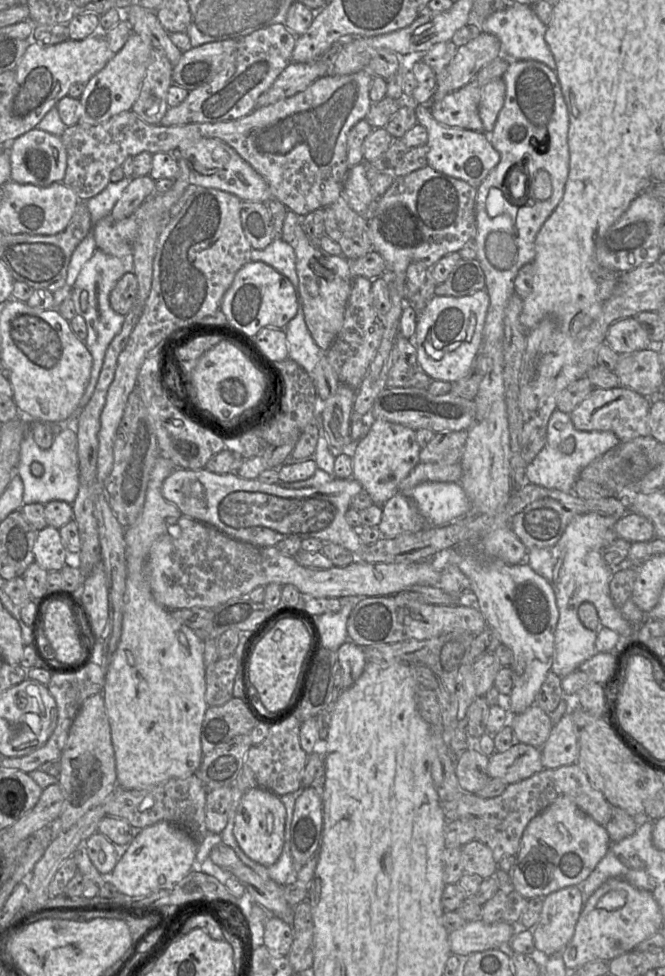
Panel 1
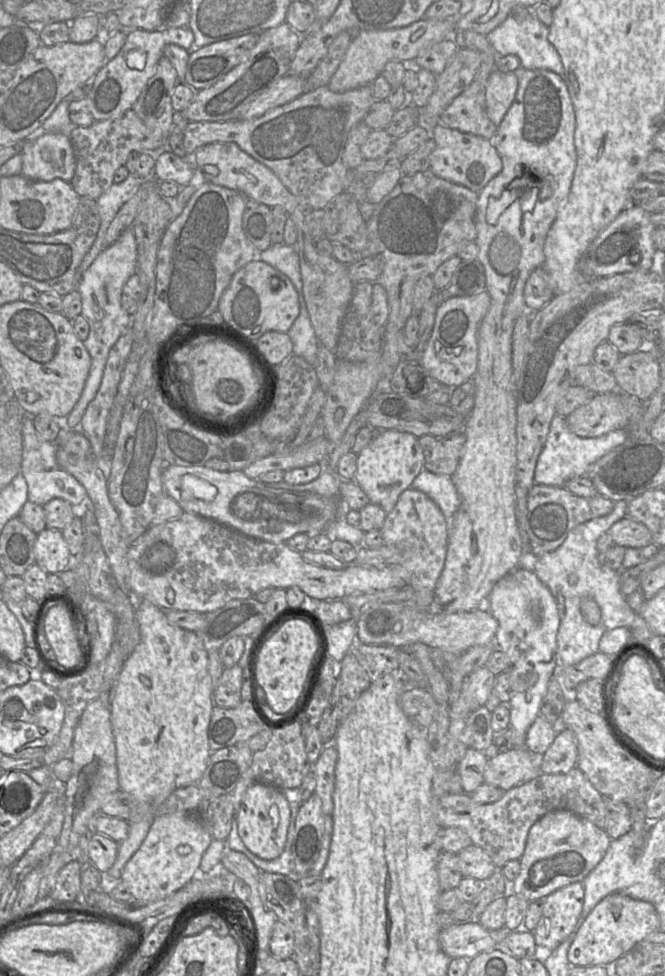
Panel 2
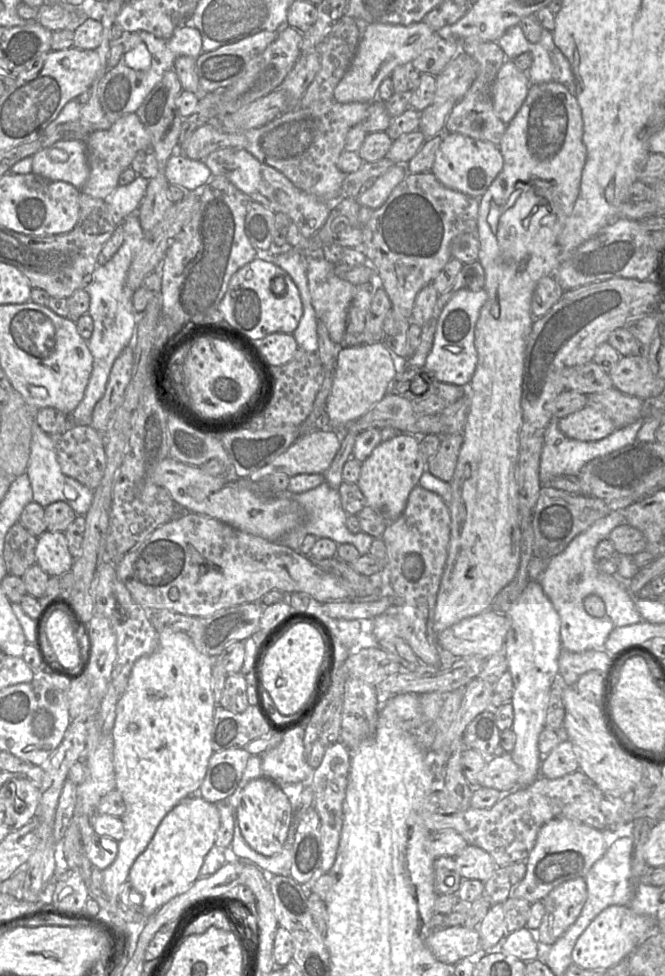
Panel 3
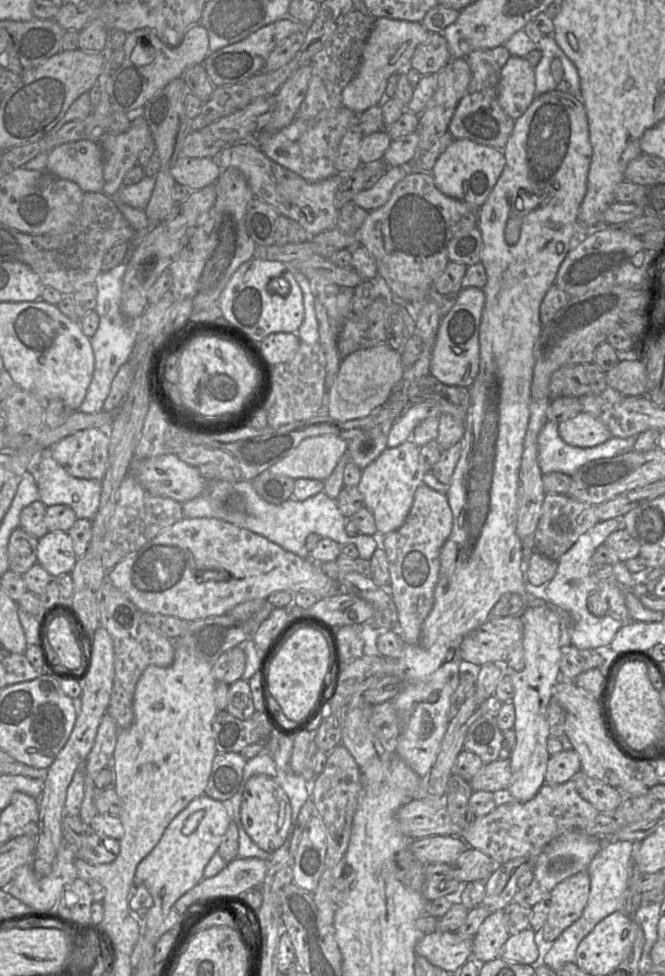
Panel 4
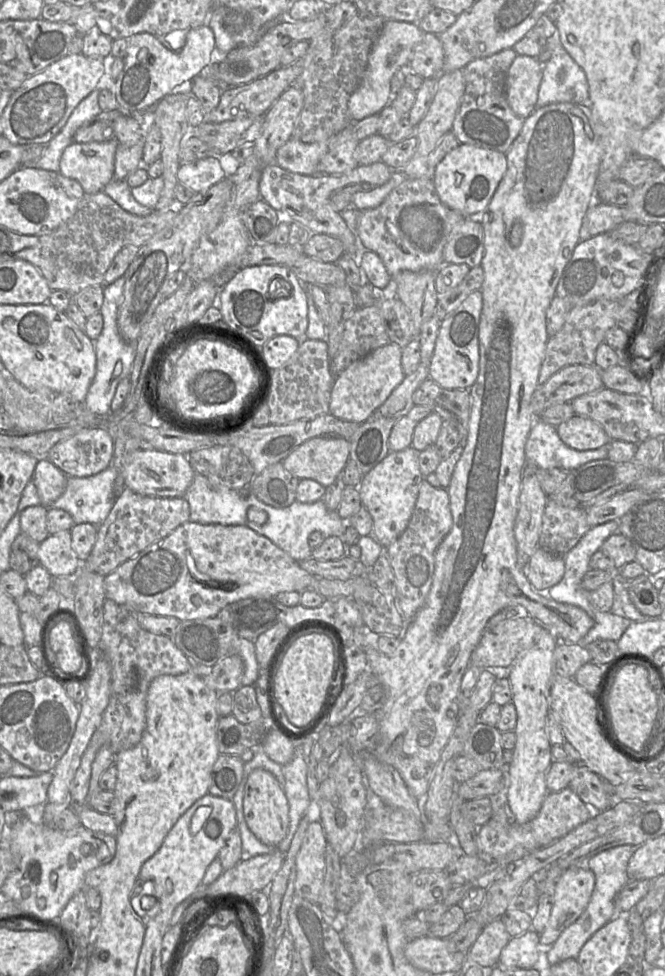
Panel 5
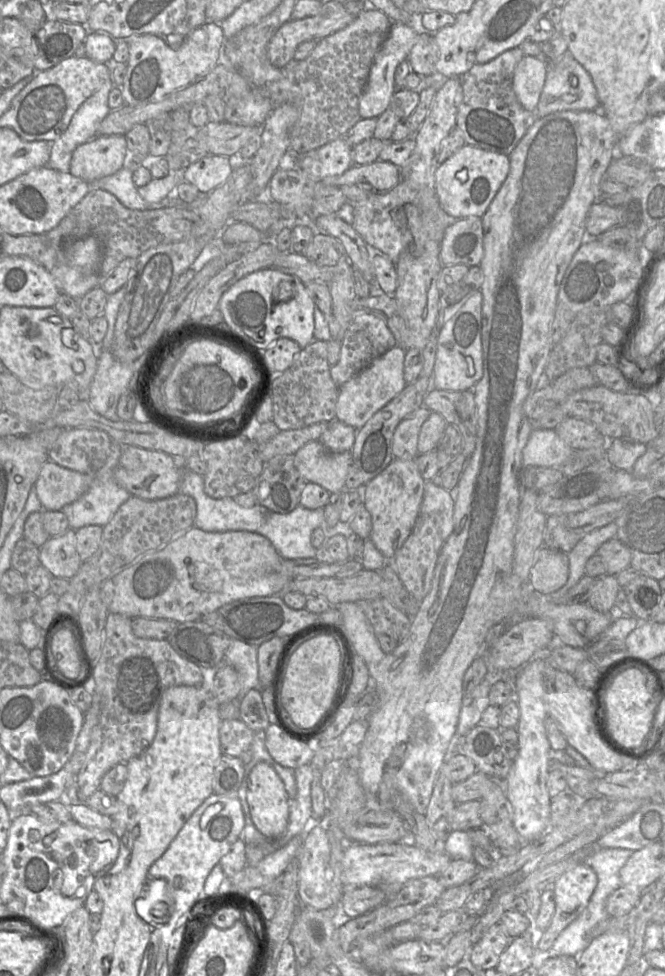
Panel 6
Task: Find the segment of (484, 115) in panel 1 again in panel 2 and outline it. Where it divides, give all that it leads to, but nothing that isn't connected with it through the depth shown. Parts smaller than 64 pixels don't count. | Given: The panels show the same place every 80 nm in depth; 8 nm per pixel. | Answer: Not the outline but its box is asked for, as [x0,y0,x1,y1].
[486,69,518,125]

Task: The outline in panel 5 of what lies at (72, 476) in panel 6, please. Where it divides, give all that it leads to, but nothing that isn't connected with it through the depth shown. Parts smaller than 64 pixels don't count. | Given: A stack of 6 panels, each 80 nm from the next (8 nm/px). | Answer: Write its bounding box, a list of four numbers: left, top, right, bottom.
[33,458,68,507]

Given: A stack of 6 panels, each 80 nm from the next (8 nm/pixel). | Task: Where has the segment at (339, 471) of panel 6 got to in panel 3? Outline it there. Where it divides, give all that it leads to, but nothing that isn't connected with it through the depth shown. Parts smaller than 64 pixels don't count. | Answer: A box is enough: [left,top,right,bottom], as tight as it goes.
[248,428,341,482]

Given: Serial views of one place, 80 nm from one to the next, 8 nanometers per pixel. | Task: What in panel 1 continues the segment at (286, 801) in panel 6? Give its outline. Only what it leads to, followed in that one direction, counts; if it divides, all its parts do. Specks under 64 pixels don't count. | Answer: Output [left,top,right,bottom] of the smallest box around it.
[233,788,286,866]

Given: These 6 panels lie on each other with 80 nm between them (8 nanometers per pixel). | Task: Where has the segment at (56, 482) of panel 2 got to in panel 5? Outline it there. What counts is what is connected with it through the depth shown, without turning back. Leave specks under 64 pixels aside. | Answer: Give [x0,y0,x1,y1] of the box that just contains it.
[47,464,118,526]

